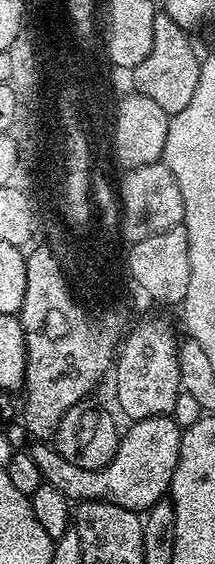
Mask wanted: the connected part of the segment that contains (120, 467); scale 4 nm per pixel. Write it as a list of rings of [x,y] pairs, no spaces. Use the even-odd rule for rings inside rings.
[[[164,414],[133,422],[130,427],[126,434],[124,431],[120,435],[115,456],[102,470],[84,470],[65,462],[63,456],[59,456],[59,452],[45,440],[30,441],[27,453],[31,460],[35,460],[42,483],[59,488],[59,492],[63,492],[63,496],[74,503],[87,500],[107,501],[125,509],[145,512],[169,494],[183,430],[172,416]]]

